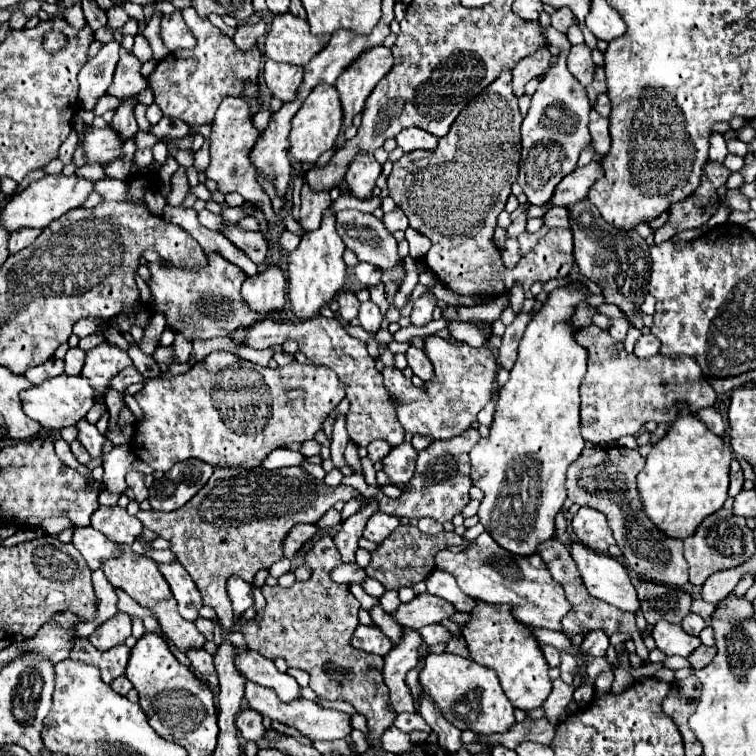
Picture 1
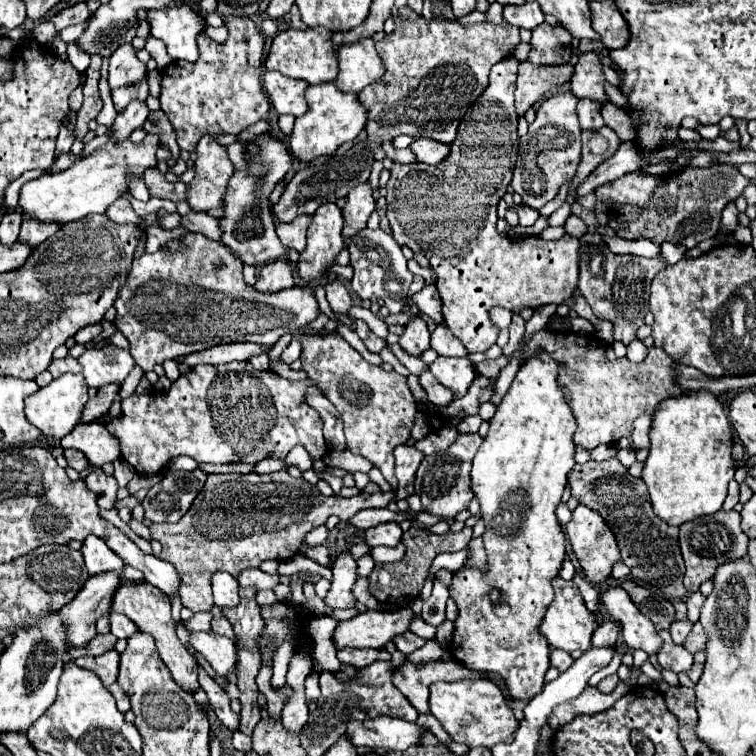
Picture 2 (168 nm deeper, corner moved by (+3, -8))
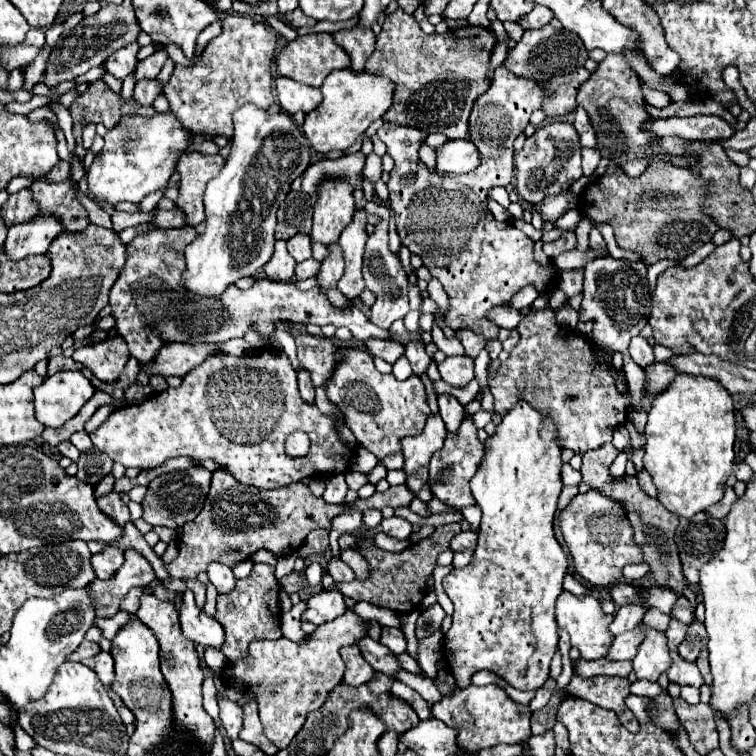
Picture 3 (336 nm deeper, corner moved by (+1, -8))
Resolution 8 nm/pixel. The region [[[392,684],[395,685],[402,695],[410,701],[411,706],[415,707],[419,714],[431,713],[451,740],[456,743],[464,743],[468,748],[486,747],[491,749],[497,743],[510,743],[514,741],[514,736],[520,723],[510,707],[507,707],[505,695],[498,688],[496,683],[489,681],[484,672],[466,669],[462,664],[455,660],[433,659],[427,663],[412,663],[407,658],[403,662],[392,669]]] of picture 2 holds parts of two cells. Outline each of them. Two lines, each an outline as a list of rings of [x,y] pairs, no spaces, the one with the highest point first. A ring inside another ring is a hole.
[[[407,658],[392,669],[392,684],[410,701],[419,714],[429,712],[429,688],[433,682],[453,682],[463,679],[485,679],[484,672],[466,669],[455,660],[433,659],[427,663],[412,663]]]
[[[487,678],[433,682],[429,688],[429,713],[440,722],[451,740],[456,743],[464,743],[468,748],[491,749],[497,743],[514,741],[516,730],[520,726],[502,694],[498,685]]]

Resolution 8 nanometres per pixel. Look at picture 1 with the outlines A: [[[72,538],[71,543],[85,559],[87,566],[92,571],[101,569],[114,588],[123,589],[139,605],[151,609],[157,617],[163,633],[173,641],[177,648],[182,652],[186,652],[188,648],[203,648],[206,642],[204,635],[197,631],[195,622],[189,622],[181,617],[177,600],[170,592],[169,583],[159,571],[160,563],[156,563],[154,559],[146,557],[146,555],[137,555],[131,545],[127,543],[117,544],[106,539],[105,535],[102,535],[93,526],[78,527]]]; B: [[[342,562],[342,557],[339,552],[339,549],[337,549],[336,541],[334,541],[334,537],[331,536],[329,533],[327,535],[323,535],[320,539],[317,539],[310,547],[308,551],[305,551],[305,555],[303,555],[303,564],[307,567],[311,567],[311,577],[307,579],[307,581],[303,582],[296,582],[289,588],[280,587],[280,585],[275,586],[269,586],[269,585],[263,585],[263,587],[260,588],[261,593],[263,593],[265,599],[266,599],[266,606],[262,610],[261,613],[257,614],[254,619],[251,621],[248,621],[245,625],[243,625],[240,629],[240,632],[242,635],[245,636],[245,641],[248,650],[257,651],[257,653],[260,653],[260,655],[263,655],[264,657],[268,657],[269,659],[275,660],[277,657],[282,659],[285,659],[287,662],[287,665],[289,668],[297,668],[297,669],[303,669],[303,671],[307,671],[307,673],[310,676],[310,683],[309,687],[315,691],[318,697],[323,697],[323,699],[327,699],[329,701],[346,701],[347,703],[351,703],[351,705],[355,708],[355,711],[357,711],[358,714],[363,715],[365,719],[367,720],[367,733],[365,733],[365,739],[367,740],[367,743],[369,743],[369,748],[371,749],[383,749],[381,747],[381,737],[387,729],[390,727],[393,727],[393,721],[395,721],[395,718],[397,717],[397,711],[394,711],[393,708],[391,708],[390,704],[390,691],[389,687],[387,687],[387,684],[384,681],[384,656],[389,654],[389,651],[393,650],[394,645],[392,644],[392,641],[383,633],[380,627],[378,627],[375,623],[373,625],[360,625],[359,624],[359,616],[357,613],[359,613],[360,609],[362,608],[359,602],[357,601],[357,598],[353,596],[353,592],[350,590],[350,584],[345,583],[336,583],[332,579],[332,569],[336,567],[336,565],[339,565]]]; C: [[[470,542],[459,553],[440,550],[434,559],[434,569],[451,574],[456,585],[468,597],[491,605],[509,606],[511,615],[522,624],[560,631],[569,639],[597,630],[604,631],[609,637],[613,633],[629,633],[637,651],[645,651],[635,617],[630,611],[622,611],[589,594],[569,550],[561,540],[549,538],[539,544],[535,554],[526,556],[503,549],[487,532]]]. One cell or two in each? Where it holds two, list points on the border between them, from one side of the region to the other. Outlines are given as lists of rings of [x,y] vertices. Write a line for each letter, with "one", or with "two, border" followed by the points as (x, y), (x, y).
A: two, border (118, 544), (119, 553), (116, 556), (104, 558), (100, 562), (100, 568)
B: two, border (359, 624), (352, 633), (351, 643), (357, 648), (383, 656)
C: two, border (536, 552), (550, 576), (563, 589), (569, 604), (569, 610), (560, 621), (560, 631)

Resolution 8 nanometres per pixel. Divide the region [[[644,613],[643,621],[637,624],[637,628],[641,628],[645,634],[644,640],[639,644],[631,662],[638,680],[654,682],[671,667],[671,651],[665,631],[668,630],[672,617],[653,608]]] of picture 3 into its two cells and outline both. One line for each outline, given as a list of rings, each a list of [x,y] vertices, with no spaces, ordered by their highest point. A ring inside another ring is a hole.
[[[653,608],[648,609],[648,611],[645,611],[644,613],[642,620],[648,627],[652,627],[657,631],[660,630],[662,633],[665,633],[665,631],[668,630],[672,617],[668,617],[665,613]]]
[[[644,621],[637,624],[645,634],[637,648],[633,663],[636,677],[641,680],[657,681],[662,672],[671,667],[671,651],[667,645],[666,634],[648,627]]]

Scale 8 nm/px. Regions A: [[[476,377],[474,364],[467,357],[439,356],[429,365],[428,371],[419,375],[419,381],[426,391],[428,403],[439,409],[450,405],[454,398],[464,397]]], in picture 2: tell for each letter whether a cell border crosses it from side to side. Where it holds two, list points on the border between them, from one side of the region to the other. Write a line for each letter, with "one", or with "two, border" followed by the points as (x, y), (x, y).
A: two, border (429, 369), (431, 374), (454, 397)

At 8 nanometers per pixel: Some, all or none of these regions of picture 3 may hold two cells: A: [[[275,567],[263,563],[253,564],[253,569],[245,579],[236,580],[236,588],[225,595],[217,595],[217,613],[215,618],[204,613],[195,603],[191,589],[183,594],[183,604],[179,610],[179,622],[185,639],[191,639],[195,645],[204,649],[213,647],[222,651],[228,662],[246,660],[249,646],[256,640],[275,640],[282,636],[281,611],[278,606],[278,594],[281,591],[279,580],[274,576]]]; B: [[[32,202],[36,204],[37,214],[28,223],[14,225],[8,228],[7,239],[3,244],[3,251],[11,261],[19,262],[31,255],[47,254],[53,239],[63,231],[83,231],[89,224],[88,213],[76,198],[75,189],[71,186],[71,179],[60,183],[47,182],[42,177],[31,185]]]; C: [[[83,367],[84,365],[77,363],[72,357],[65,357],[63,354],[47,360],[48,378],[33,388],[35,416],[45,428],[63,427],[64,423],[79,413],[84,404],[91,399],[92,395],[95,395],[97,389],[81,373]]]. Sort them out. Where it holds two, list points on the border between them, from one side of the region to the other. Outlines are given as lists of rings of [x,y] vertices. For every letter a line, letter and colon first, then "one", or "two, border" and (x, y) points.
A: two, border (215, 617), (224, 631), (221, 650)
B: two, border (37, 214), (45, 213), (52, 215), (59, 222), (63, 230)
C: two, border (80, 371), (64, 369), (48, 376)

